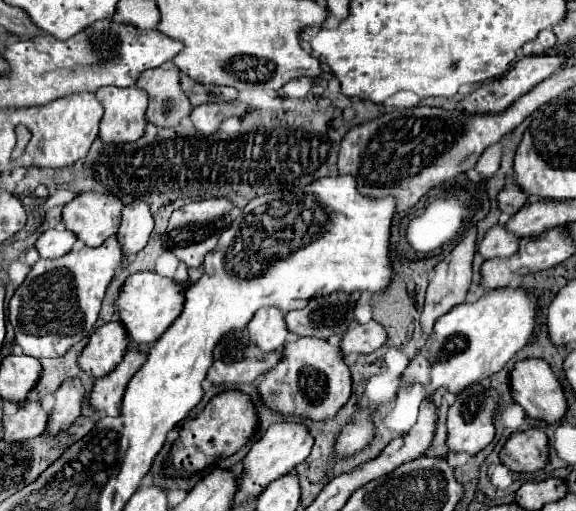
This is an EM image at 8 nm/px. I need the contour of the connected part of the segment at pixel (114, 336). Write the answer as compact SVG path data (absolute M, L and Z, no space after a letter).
M112 320L100 326L90 336L86 348L78 356L80 370L94 378L104 378L116 368L118 362L122 362L126 344L128 344L128 334L122 328L120 320Z

